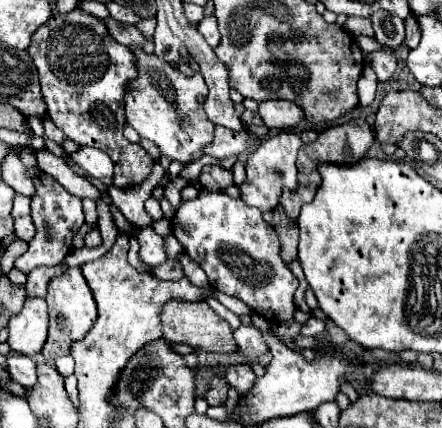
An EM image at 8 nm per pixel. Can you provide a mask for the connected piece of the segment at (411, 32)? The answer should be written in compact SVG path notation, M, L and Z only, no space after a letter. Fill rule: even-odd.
M410 16L410 18L406 18L406 42L404 44L408 48L416 48L418 42L420 42L420 30L416 28L416 18Z

